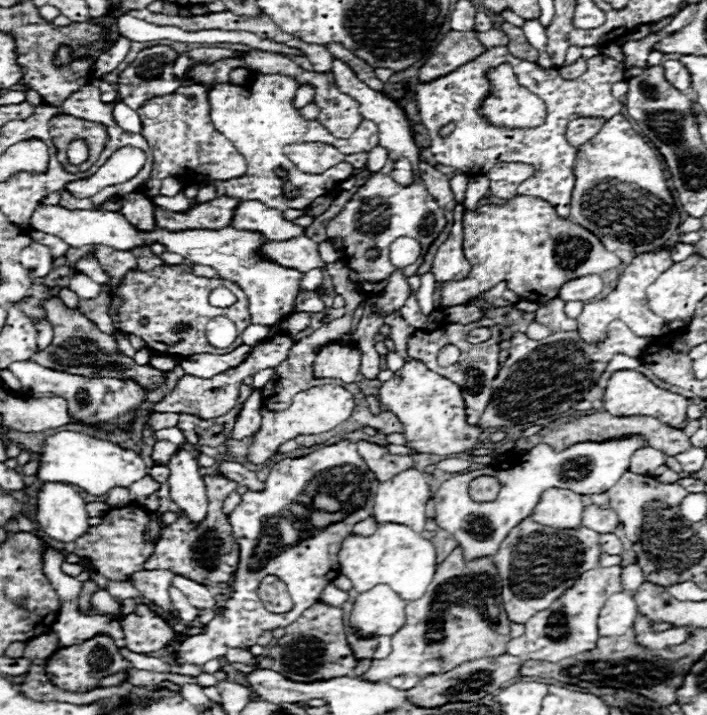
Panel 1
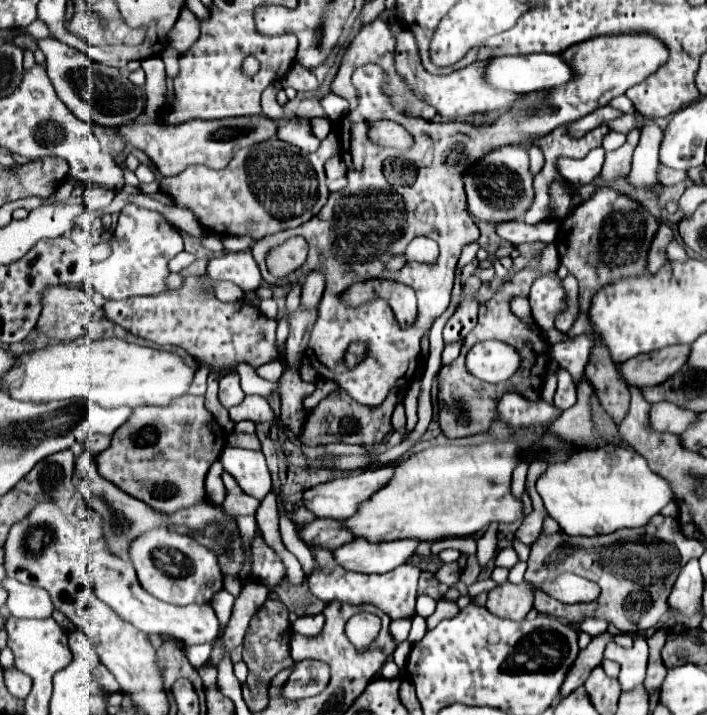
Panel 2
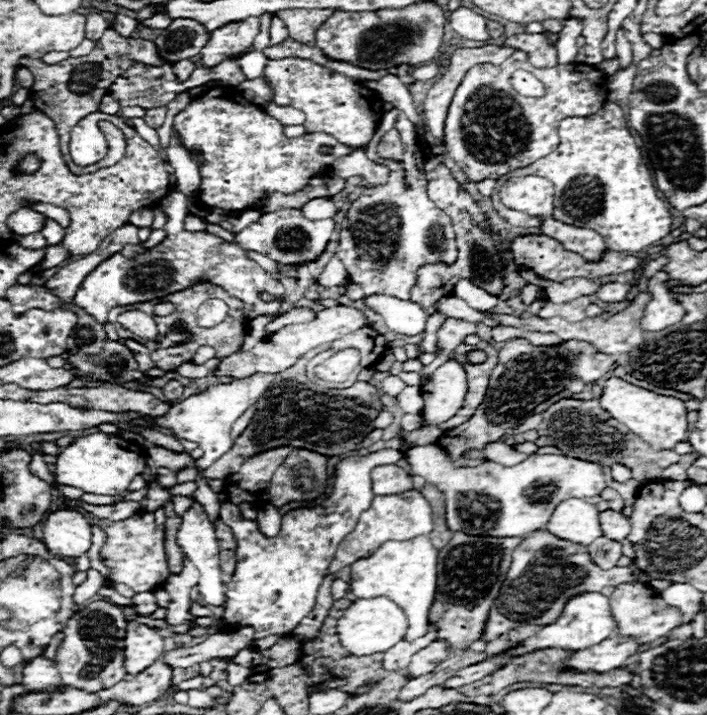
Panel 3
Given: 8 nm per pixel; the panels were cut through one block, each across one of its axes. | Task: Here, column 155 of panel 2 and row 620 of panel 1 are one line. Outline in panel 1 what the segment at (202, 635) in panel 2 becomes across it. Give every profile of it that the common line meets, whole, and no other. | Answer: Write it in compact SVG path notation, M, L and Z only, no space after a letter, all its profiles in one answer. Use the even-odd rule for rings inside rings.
M626 592L612 594L604 602L604 606L598 614L598 634L600 636L626 634L632 628L636 614L638 614L638 608L630 594L626 594Z

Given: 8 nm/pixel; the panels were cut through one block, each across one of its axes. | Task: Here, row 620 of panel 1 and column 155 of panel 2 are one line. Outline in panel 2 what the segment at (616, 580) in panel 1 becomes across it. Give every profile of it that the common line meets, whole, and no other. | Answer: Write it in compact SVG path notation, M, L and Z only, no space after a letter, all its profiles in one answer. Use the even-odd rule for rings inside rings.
M154 528L152 532L138 536L138 540L132 540L130 560L138 572L142 588L168 604L186 606L192 602L202 602L204 592L212 594L222 588L222 572L214 552L202 548L202 544L198 544L192 536L182 536L166 528Z

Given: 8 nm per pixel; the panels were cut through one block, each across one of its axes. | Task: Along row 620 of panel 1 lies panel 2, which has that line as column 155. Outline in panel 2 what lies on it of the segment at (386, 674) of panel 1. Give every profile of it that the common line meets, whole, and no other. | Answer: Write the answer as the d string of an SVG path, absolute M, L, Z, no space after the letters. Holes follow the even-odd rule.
M178 396L170 406L142 406L132 412L132 416L114 432L112 444L98 454L98 472L116 484L126 494L146 502L158 512L178 512L178 508L188 508L206 498L204 478L214 460L220 458L226 448L226 430L216 422L216 418L204 408L202 396Z

